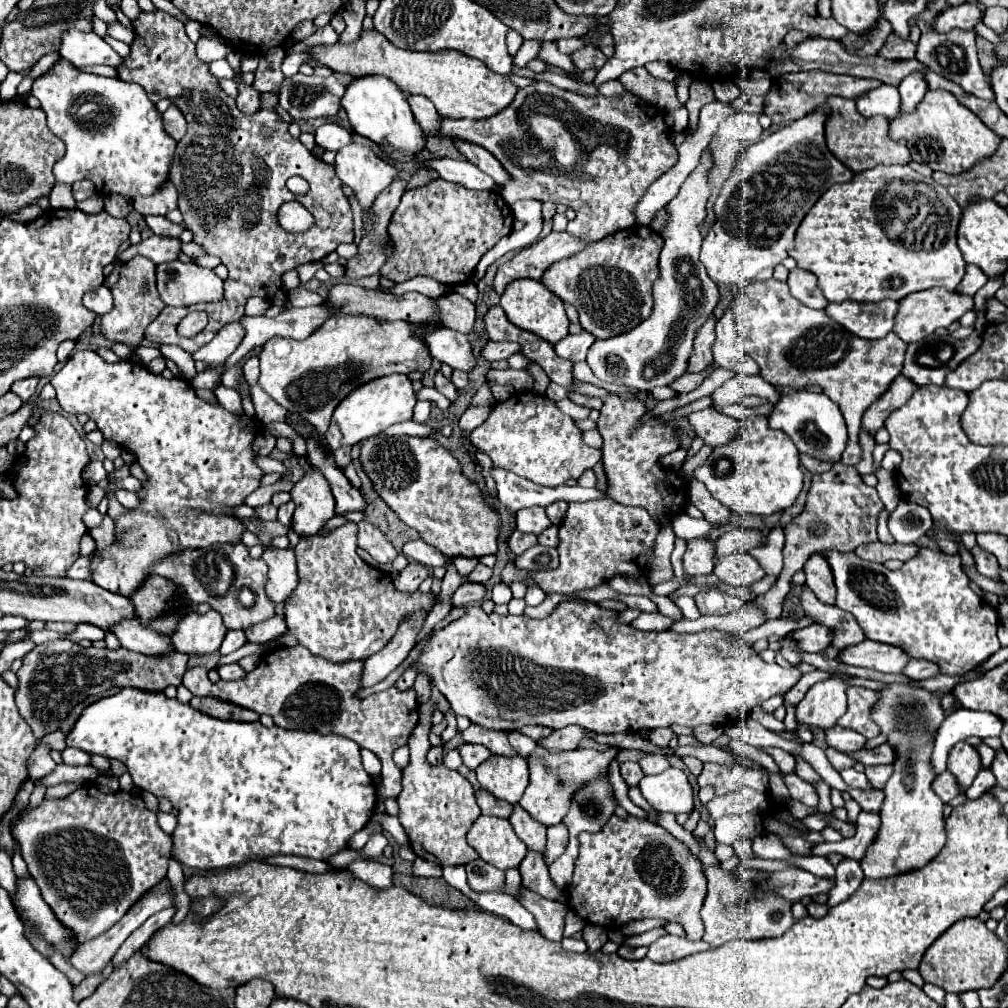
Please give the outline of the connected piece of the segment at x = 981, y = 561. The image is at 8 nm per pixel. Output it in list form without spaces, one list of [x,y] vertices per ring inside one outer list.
[[[977,546],[971,554],[973,554],[975,562],[977,562],[977,570],[979,570],[983,576],[987,576],[987,578],[991,578],[991,580],[995,580],[995,582],[1003,582],[1001,576],[999,576],[999,562],[997,562],[997,558],[995,558],[993,554],[985,552],[985,550],[979,548],[979,546]]]

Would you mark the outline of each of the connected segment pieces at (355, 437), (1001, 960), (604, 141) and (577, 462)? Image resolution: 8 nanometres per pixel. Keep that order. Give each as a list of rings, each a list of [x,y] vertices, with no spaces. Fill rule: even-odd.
[[[391,374],[391,376],[381,376],[371,382],[365,382],[357,386],[351,394],[339,402],[331,416],[331,426],[325,432],[325,442],[331,446],[331,450],[337,450],[341,446],[353,446],[369,436],[377,436],[385,428],[411,420],[413,416],[413,406],[415,406],[415,392],[411,388],[411,380],[405,374]]]
[[[967,918],[967,920],[959,920],[955,922],[947,932],[943,932],[925,952],[925,956],[921,958],[919,964],[919,974],[923,976],[925,982],[935,984],[939,988],[943,988],[945,992],[967,992],[967,990],[979,990],[979,988],[987,988],[993,986],[999,980],[999,974],[1003,974],[1003,970],[1007,968],[1007,950],[1003,950],[1003,942],[999,942],[995,938],[993,932],[987,930],[987,926],[979,920],[979,918]]]
[[[535,82],[535,86],[519,90],[515,102],[511,102],[503,114],[487,120],[441,118],[437,134],[441,138],[453,138],[483,146],[495,158],[499,158],[503,168],[511,174],[509,186],[503,186],[501,190],[501,196],[507,204],[523,198],[537,198],[541,202],[551,200],[571,206],[577,216],[567,224],[569,234],[601,240],[635,224],[635,208],[639,198],[643,198],[647,188],[677,162],[677,148],[671,142],[663,114],[665,112],[661,108],[643,102],[631,92],[619,100],[605,96],[585,98],[569,90],[561,90],[549,82]],[[521,176],[529,178],[531,182],[521,182]]]
[[[515,392],[511,398],[497,402],[489,418],[471,432],[471,442],[485,452],[495,466],[541,486],[561,486],[571,478],[579,478],[587,468],[601,460],[601,450],[583,442],[583,432],[571,416],[563,414],[553,400],[535,392]]]

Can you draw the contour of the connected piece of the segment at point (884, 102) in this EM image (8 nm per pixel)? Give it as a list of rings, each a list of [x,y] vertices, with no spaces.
[[[883,84],[879,88],[873,88],[865,94],[861,94],[855,102],[857,102],[859,114],[863,114],[865,118],[875,116],[875,114],[883,114],[889,120],[893,120],[901,108],[899,90],[897,90],[897,86],[891,86],[891,84]]]

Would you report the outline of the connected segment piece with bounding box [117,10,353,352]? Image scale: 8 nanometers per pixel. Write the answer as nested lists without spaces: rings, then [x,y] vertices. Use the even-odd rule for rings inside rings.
[[[157,10],[151,14],[141,12],[141,16],[133,22],[133,26],[135,26],[135,40],[131,44],[131,56],[123,60],[123,66],[119,66],[117,70],[119,78],[125,82],[135,82],[143,86],[151,102],[157,102],[161,98],[171,98],[175,106],[183,110],[189,128],[183,140],[179,140],[177,144],[175,162],[173,162],[173,184],[179,192],[179,210],[183,212],[187,230],[193,232],[193,240],[201,244],[207,250],[207,254],[221,258],[221,262],[229,268],[223,302],[199,304],[187,310],[165,306],[163,312],[145,330],[145,338],[151,342],[177,344],[187,352],[195,352],[207,342],[211,342],[219,328],[223,328],[229,322],[237,322],[243,316],[247,298],[259,296],[265,300],[273,300],[273,294],[281,288],[283,272],[309,260],[321,260],[329,252],[333,252],[339,244],[353,242],[353,214],[351,214],[347,196],[341,192],[341,182],[335,174],[335,166],[321,162],[321,158],[317,158],[297,138],[289,134],[289,124],[277,112],[277,104],[279,104],[277,94],[261,94],[261,108],[251,116],[243,114],[237,108],[235,98],[231,98],[221,90],[217,78],[207,70],[207,64],[195,56],[195,44],[187,38],[183,22],[169,16],[167,12]],[[295,174],[303,176],[309,182],[307,194],[291,194],[287,190],[285,182]],[[287,200],[301,202],[313,214],[315,226],[311,230],[291,234],[279,226],[277,210]],[[197,310],[209,316],[209,324],[191,338],[179,336],[177,332],[179,322],[189,312],[197,312]]]

